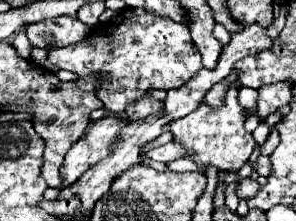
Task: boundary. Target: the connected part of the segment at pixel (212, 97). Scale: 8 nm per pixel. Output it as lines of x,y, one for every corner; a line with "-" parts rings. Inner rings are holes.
233,72
231,76
227,76
227,80
215,84
215,86
211,88
211,92
207,92
207,98
203,98
203,102
209,102
209,104
221,104
221,102
223,102
223,92
227,92
227,84
231,84
231,80
237,82
235,72

